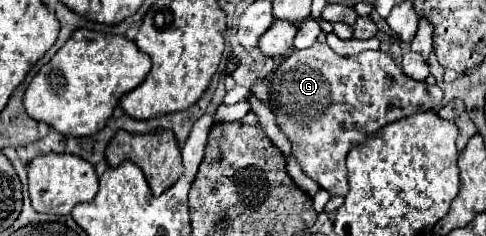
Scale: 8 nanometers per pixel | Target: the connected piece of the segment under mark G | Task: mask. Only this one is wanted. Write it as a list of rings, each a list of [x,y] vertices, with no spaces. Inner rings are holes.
[[[315,42],[307,50],[293,52],[271,76],[271,88],[271,110],[277,116],[277,124],[291,140],[291,154],[297,158],[301,170],[333,196],[347,194],[349,184],[345,158],[353,146],[365,142],[373,132],[377,132],[389,122],[401,120],[409,114],[437,108],[443,98],[439,86],[409,80],[409,76],[405,76],[395,64],[395,60],[383,50],[367,50],[359,56],[339,56],[327,44],[321,42]]]

